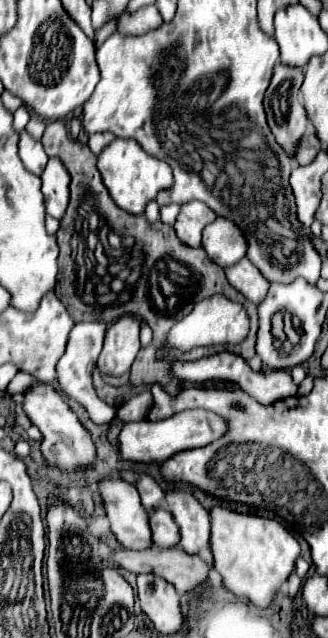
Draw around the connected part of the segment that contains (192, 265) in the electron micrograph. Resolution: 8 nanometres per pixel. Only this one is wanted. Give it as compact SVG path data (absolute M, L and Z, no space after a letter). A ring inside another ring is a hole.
M54 120L46 124L44 136L42 136L44 150L50 158L60 158L64 168L68 168L70 174L70 202L64 218L60 220L60 230L56 232L60 256L58 256L58 282L54 286L56 296L66 306L74 322L80 320L106 320L110 322L116 316L132 314L136 318L144 318L144 322L154 330L154 342L140 350L130 370L130 382L134 386L147 386L153 383L160 384L168 393L176 394L181 388L181 379L170 374L170 361L175 357L178 360L192 361L203 356L212 355L221 351L232 351L248 360L256 354L254 342L256 342L256 330L258 330L258 316L256 316L256 304L248 302L238 290L234 290L226 276L224 268L218 264L212 264L208 260L204 248L188 248L176 238L174 228L166 224L150 224L144 216L134 216L124 210L120 210L112 200L102 184L100 172L96 168L96 156L88 148L88 144L76 142L70 138L68 128L62 120ZM92 232L108 234L112 232L120 238L132 236L136 244L144 252L144 262L140 266L138 274L132 274L132 278L126 278L126 282L116 278L104 278L104 274L96 272L96 258L94 258L94 240ZM102 294L102 296L100 296ZM112 294L112 296L108 296ZM212 294L228 296L230 300L240 302L250 318L250 332L248 336L236 344L222 344L218 346L197 347L188 352L167 350L163 359L158 359L161 347L166 342L168 330L172 324L182 320L188 310L194 308L194 302L200 302L200 298L208 298Z

